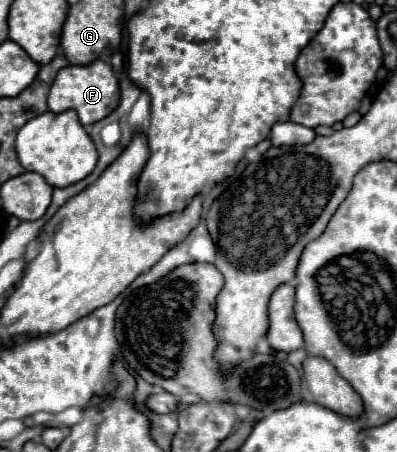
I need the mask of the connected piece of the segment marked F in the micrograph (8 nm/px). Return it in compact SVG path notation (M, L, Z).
M97 58L87 66L65 66L57 72L55 82L49 90L49 110L51 112L63 112L63 110L75 110L79 114L79 120L83 126L95 124L103 120L107 114L111 114L119 104L119 86L113 76L111 66Z

